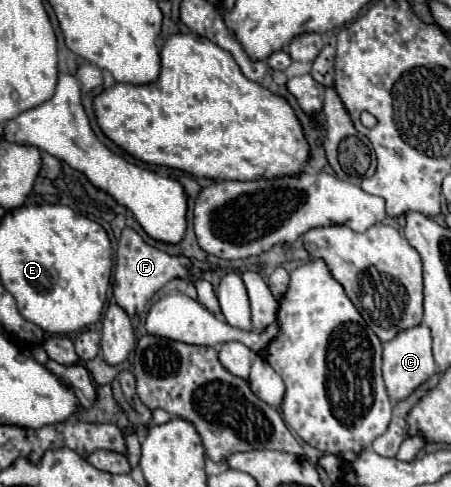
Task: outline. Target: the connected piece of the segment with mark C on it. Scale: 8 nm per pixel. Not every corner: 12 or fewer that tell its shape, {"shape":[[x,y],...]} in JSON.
{"shape":[[417,325],[383,345],[391,399],[435,373],[431,331]]}

